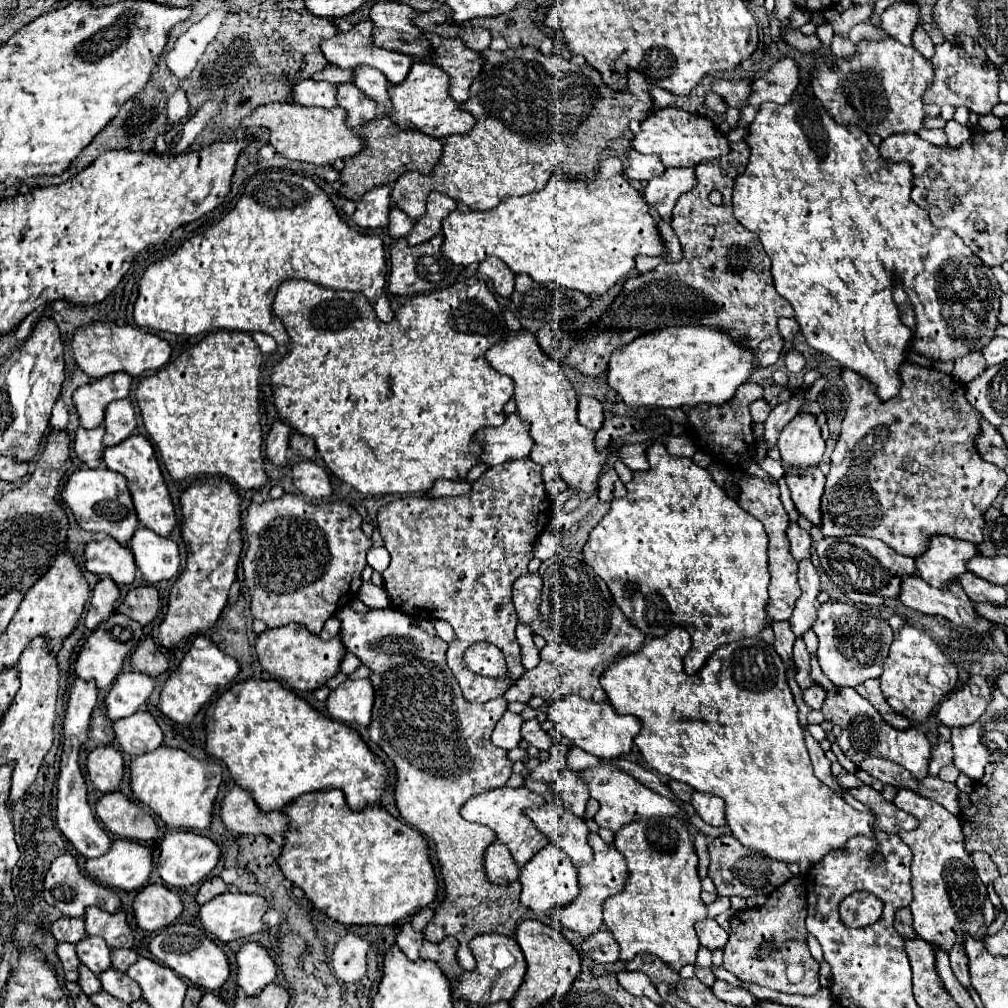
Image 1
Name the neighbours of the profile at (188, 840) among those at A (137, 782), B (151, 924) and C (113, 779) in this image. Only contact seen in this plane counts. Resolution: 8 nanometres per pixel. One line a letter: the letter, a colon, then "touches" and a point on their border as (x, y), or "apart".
A: touches (185, 829)
B: touches (166, 884)
C: apart

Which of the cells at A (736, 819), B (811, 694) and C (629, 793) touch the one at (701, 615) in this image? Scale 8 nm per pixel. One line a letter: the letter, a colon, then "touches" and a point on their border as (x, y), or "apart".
A: touches (667, 631)
B: apart
C: apart

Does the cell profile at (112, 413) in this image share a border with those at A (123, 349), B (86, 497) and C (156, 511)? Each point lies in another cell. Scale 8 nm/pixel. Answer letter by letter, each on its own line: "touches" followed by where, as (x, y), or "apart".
A: apart
B: apart
C: touches (121, 441)

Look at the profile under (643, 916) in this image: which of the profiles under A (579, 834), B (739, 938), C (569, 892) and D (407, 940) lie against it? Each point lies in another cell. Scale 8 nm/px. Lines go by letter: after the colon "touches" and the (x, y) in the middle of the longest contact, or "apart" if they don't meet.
A: apart
B: apart
C: apart
D: apart

